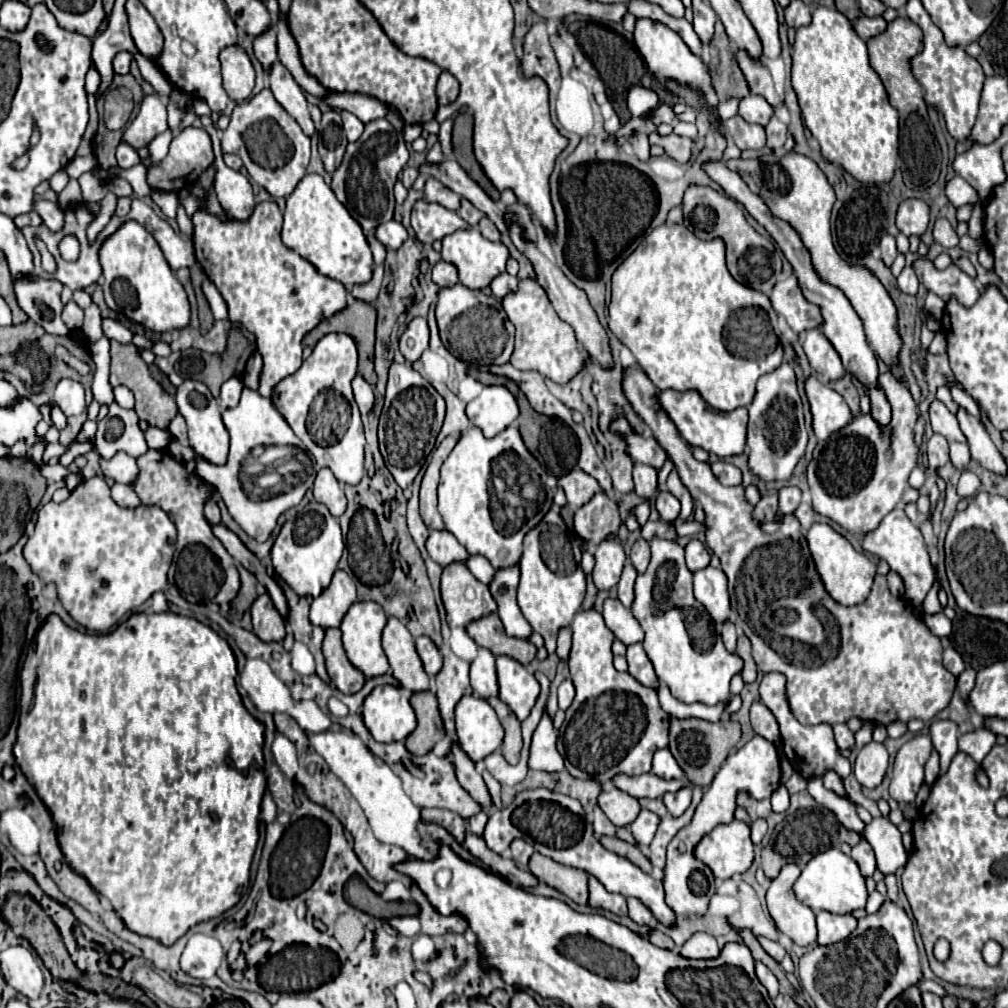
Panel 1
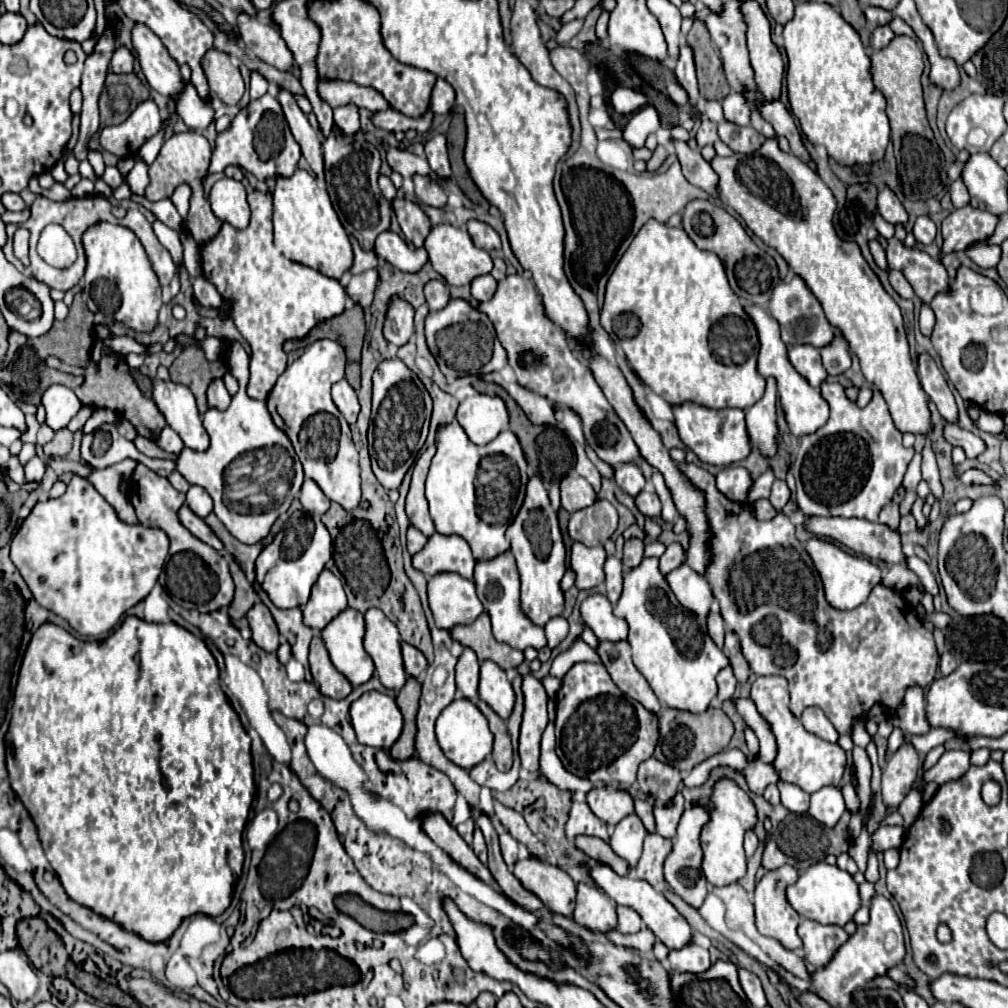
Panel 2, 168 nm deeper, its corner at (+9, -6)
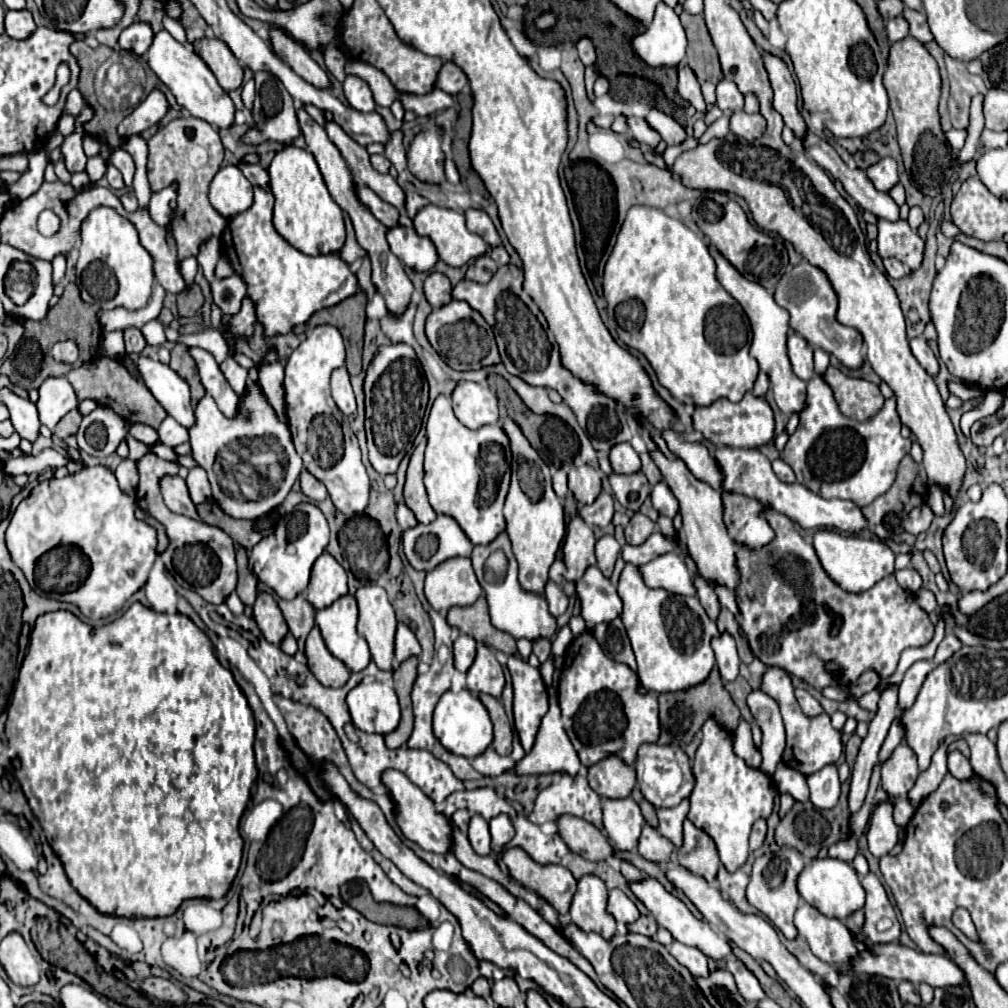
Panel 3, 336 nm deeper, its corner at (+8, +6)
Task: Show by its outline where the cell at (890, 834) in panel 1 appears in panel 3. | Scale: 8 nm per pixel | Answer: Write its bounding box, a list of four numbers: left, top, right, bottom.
[893,800,915,826]

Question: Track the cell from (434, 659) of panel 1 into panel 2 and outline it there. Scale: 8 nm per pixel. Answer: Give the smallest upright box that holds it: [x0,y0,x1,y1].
[400,642,428,678]

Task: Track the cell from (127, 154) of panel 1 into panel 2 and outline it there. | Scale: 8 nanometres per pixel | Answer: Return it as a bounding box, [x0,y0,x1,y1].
[102,166,122,190]

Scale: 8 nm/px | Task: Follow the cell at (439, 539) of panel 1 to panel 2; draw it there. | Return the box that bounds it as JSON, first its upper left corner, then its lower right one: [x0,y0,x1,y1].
[408,526,428,552]

